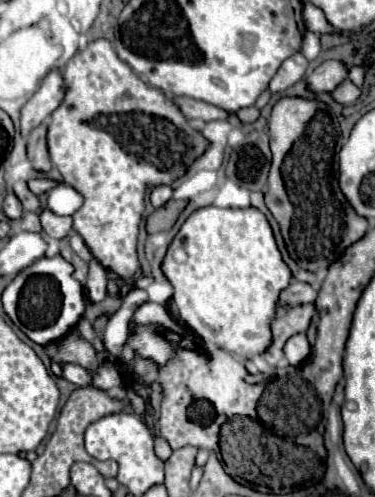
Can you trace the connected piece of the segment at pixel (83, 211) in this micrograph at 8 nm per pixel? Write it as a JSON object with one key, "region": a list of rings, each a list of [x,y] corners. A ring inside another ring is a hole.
{"region":[[[95,39],[83,51],[77,51],[75,57],[67,63],[63,77],[67,93],[61,107],[57,107],[57,111],[53,111],[49,117],[47,141],[51,161],[59,169],[63,181],[83,195],[83,205],[73,215],[73,229],[83,237],[93,257],[105,269],[117,273],[119,277],[131,279],[139,271],[137,237],[141,215],[145,211],[147,187],[153,189],[159,185],[171,185],[175,179],[183,177],[191,163],[205,153],[209,141],[201,135],[199,129],[191,127],[179,105],[169,95],[141,81],[141,77],[135,75],[133,69],[117,57],[113,45],[107,39]]]}

